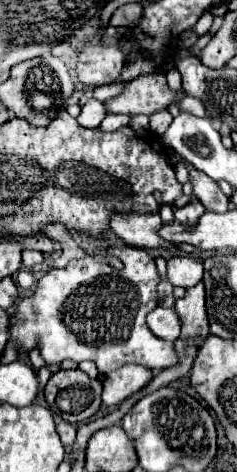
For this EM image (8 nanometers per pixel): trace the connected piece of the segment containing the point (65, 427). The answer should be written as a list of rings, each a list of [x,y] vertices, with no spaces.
[[[60,420],[56,426],[57,433],[61,436],[61,442],[65,448],[69,448],[73,442],[75,442],[75,434],[77,434],[77,428],[75,425]]]

